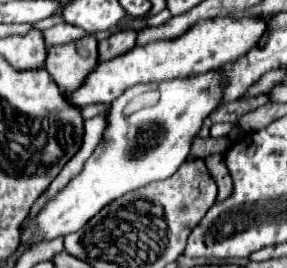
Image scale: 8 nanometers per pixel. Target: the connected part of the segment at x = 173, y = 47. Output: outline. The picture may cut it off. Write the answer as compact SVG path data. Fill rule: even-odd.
M209 19L193 25L185 35L171 41L157 41L143 47L133 47L125 55L119 55L115 59L109 59L105 63L99 63L83 81L81 87L77 87L71 93L65 93L65 99L77 107L83 109L87 105L103 103L111 105L123 91L127 91L133 85L139 83L155 83L155 81L171 81L171 79L187 79L201 73L207 73L211 69L217 69L223 63L235 61L239 55L245 55L259 37L265 31L267 19Z

